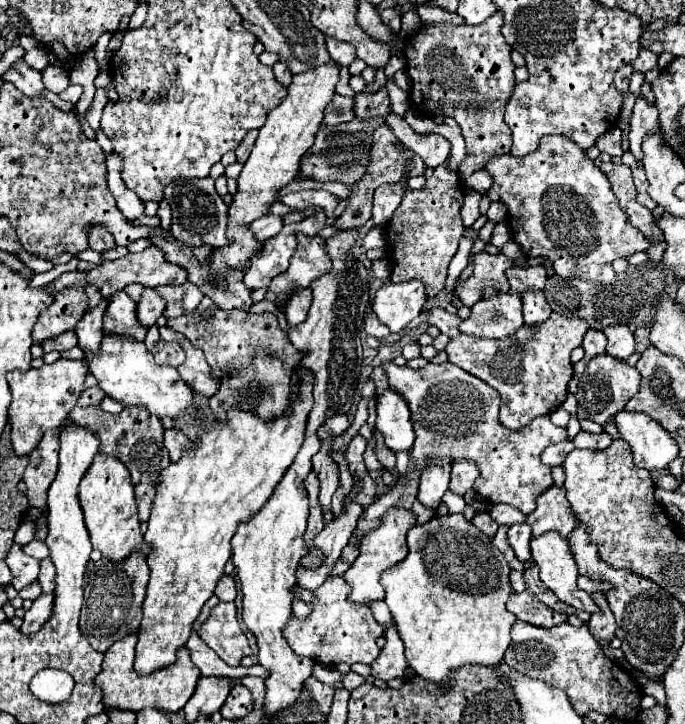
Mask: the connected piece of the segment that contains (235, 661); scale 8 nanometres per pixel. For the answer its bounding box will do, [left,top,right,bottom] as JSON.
[199,602,251,666]

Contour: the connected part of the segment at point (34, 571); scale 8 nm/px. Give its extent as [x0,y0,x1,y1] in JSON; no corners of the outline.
[5,544,39,592]

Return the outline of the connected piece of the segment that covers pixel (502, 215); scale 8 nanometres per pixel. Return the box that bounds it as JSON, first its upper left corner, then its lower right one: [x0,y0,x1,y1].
[487,202,507,222]

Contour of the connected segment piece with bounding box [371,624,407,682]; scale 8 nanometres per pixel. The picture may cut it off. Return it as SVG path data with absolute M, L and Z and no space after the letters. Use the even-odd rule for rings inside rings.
M389 624L385 628L385 640L387 644L383 646L379 658L371 664L371 676L379 680L391 680L391 678L401 678L407 670L407 660L405 660L405 648L403 642L395 630L395 624Z

